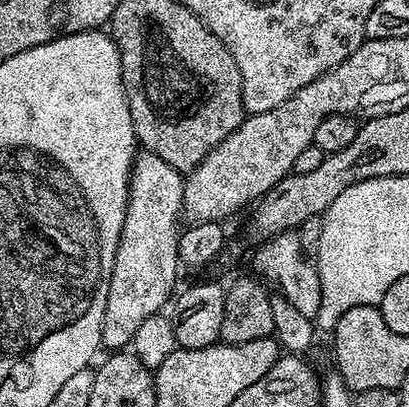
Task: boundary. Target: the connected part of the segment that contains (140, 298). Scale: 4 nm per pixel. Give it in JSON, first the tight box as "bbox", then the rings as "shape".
{"bbox":[102,152,186,352],"shape":[[[145,152],[135,153],[134,169],[130,171],[130,199],[126,205],[124,228],[120,232],[120,244],[116,252],[116,264],[112,268],[112,280],[108,288],[108,304],[104,304],[102,321],[102,346],[110,352],[122,352],[131,345],[144,320],[159,313],[166,301],[171,301],[175,293],[174,281],[178,278],[178,237],[180,225],[178,218],[183,217],[182,201],[186,183],[183,175],[172,164],[164,164],[160,156]]]}

